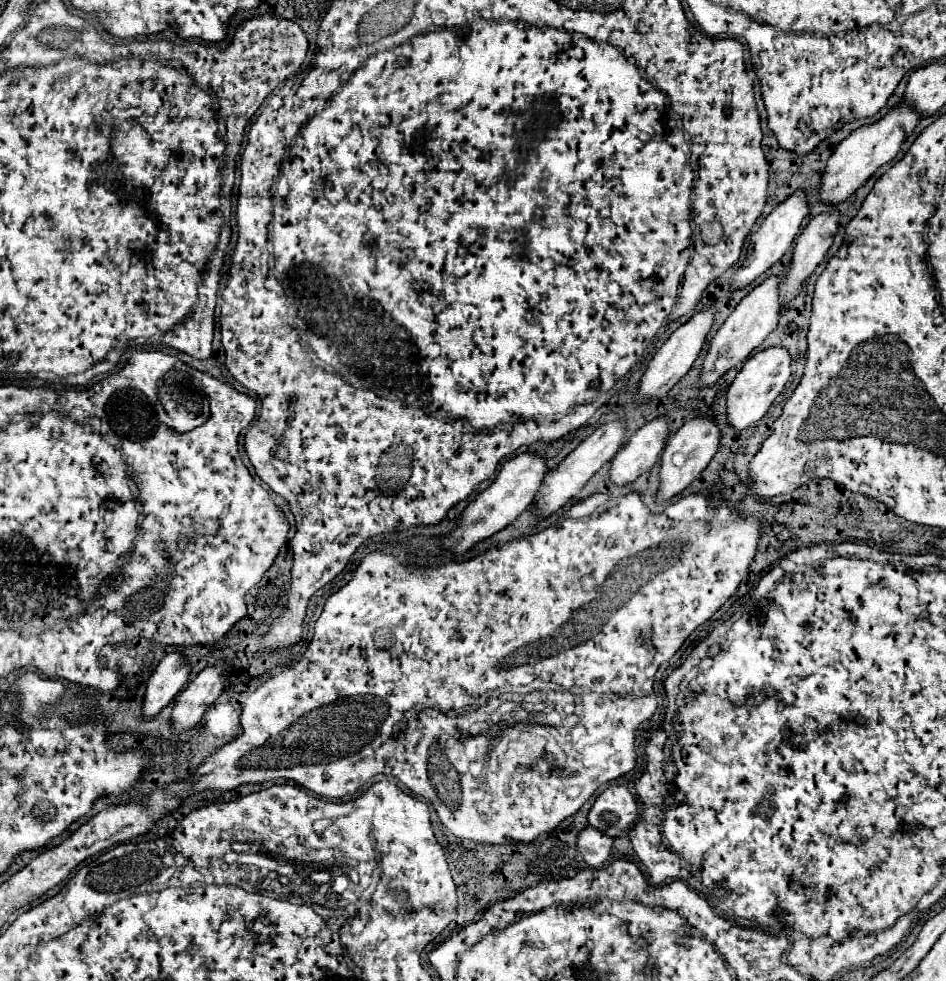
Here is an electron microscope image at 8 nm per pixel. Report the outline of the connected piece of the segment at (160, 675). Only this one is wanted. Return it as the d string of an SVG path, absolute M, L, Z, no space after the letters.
M168 653L148 679L142 717L154 719L174 697L184 689L190 675L190 665L184 663L180 653Z

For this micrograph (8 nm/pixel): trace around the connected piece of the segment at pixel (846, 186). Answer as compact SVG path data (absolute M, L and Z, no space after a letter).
M894 107L880 121L852 131L844 141L840 141L840 145L836 145L834 153L826 163L826 169L818 185L818 201L824 205L844 203L878 171L878 167L882 167L884 163L890 163L900 153L902 143L914 131L918 121L920 121L920 115L912 107Z

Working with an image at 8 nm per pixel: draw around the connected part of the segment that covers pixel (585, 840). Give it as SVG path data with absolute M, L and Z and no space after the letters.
M592 827L582 829L578 833L576 843L583 860L596 869L604 865L604 861L610 857L610 851L612 851L612 839L608 839L604 833Z

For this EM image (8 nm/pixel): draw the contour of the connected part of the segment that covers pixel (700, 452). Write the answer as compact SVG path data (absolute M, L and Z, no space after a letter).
M696 417L688 423L684 423L678 433L674 433L666 445L666 449L662 451L660 457L660 471L658 471L658 503L672 499L674 495L682 493L710 463L710 459L714 457L714 453L718 451L718 427L714 425L714 421L710 417Z

